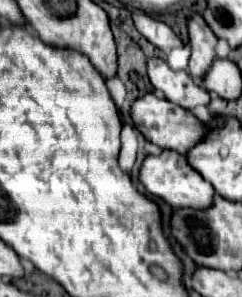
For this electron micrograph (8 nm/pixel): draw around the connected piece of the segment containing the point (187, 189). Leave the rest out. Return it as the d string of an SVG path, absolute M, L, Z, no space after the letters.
M162 150L158 156L148 154L140 166L138 178L150 194L162 198L164 202L168 202L174 208L176 206L204 208L204 206L210 206L210 202L212 202L212 194L214 194L212 184L206 182L194 168L190 168L190 164L186 162L186 156L176 150Z

